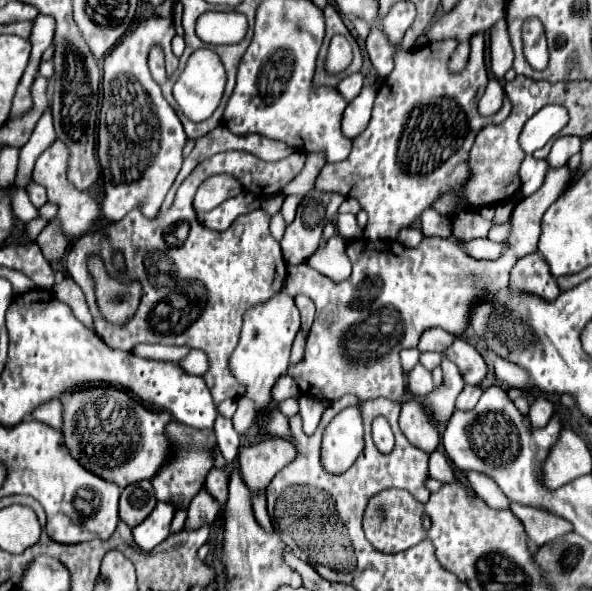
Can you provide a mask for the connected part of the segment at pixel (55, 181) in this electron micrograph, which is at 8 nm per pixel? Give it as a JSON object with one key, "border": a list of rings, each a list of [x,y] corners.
{"border":[[[55,140],[37,158],[35,168],[33,168],[33,180],[41,182],[47,188],[49,202],[57,204],[57,208],[59,208],[55,220],[51,220],[51,224],[47,224],[43,228],[43,232],[37,236],[37,244],[39,244],[43,256],[45,256],[45,260],[49,264],[57,264],[65,256],[71,242],[75,242],[81,236],[85,236],[87,232],[91,232],[101,220],[101,208],[99,208],[99,202],[95,200],[95,196],[89,190],[77,190],[69,182],[69,178],[67,178],[67,162],[69,162],[69,148],[61,140]]]}

